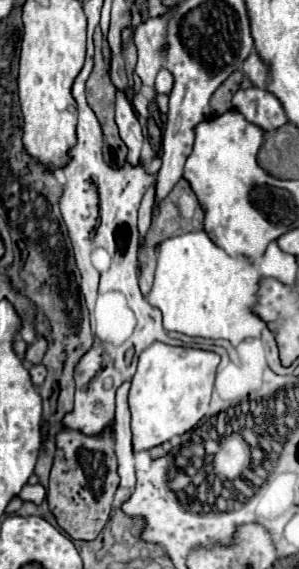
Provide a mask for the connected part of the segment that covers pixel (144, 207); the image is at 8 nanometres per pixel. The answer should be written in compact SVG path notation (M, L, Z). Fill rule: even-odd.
M155 184L145 192L143 202L141 202L141 208L139 208L139 232L141 232L141 238L143 238L143 236L147 234L147 230L149 230L153 204L155 204Z

